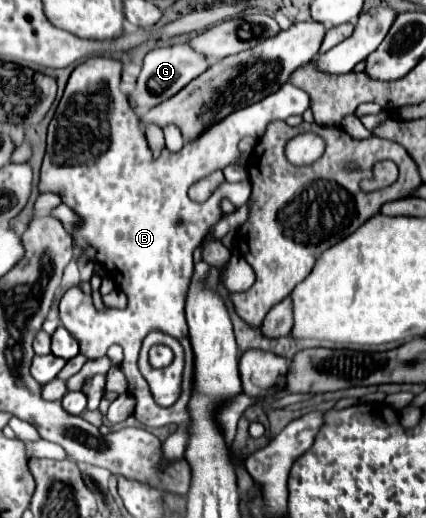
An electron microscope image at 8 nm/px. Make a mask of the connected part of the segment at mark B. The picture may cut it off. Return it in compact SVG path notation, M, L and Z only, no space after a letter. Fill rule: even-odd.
M91 58L83 64L79 64L67 82L65 94L55 110L55 116L49 124L49 136L47 136L47 154L43 158L41 166L41 182L39 190L41 192L55 192L63 198L63 202L73 208L81 218L83 224L75 230L75 242L81 246L81 242L89 242L97 250L97 262L103 264L109 274L113 276L115 284L127 294L127 308L105 308L105 310L95 310L91 294L85 294L81 288L71 288L65 292L61 298L59 310L61 310L61 322L63 326L81 326L81 332L77 336L81 344L81 354L87 358L95 360L107 354L109 346L119 344L125 352L123 360L123 372L129 380L129 392L135 396L137 406L135 406L135 418L145 424L145 426L166 426L177 424L177 432L167 440L167 464L181 460L187 450L189 442L189 426L191 426L191 414L189 414L189 400L191 400L192 382L195 374L193 368L193 348L187 336L187 322L185 322L185 312L183 312L183 296L187 294L187 280L191 280L193 272L193 250L205 240L205 236L213 230L213 226L223 218L221 210L221 200L231 198L237 194L245 194L245 190L215 190L211 198L203 204L189 200L187 190L191 184L201 180L203 176L223 170L225 166L231 164L245 164L245 158L239 152L239 140L245 136L263 136L267 126L275 120L287 120L287 116L303 114L307 108L311 108L311 98L305 90L297 88L295 84L287 82L279 92L273 96L267 96L259 100L259 104L251 104L251 108L241 108L239 112L233 112L223 120L223 124L215 124L207 136L199 136L195 144L185 144L183 150L177 154L171 154L169 150L163 150L159 158L151 156L151 150L147 146L147 140L141 132L139 118L131 110L127 96L119 90L119 80L121 80L121 62L113 58ZM159 328L171 336L175 336L183 348L185 348L185 366L183 372L183 394L181 400L177 400L171 408L159 408L155 400L149 398L149 386L147 380L139 374L137 370L137 358L141 350L141 340L153 330Z

